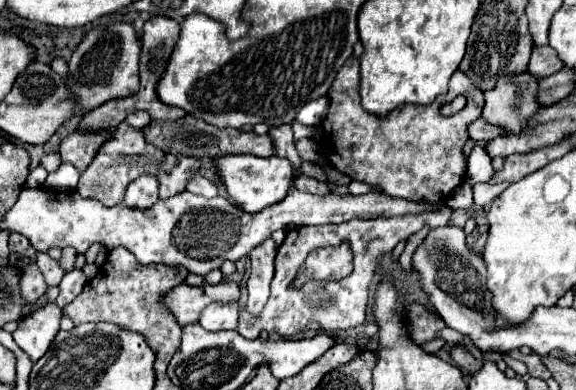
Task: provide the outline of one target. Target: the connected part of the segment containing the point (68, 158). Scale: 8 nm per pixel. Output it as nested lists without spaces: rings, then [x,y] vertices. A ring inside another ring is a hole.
[[[110,129],[100,133],[86,133],[86,131],[70,133],[68,137],[64,137],[60,145],[62,161],[72,163],[78,171],[84,171],[92,163],[96,149],[100,149],[100,145],[104,143],[104,139],[108,139],[108,135],[110,135]]]

